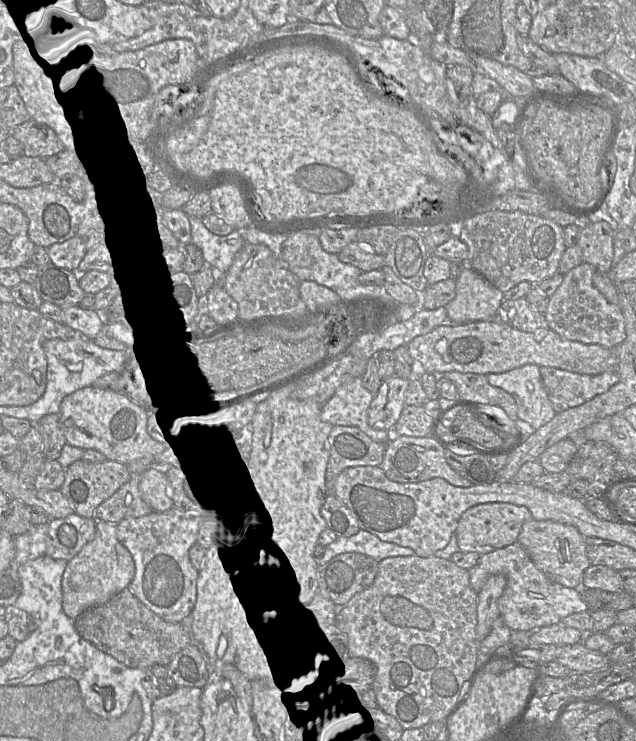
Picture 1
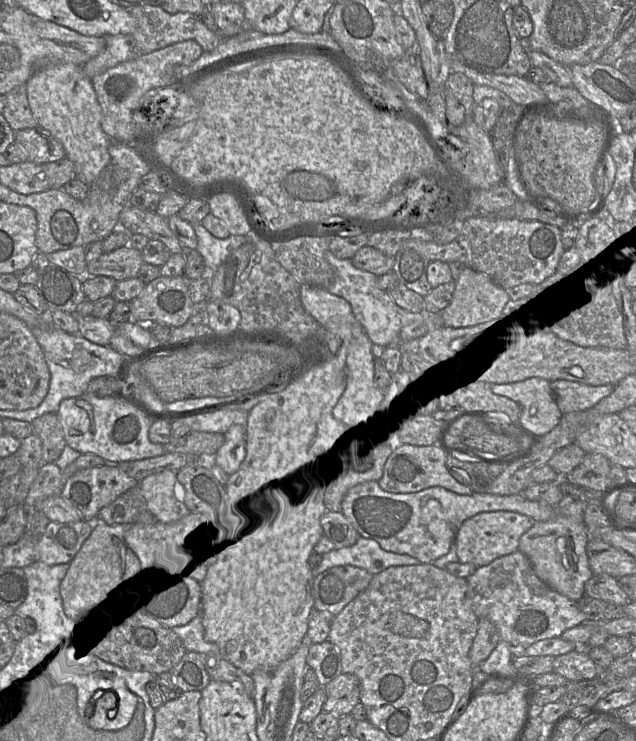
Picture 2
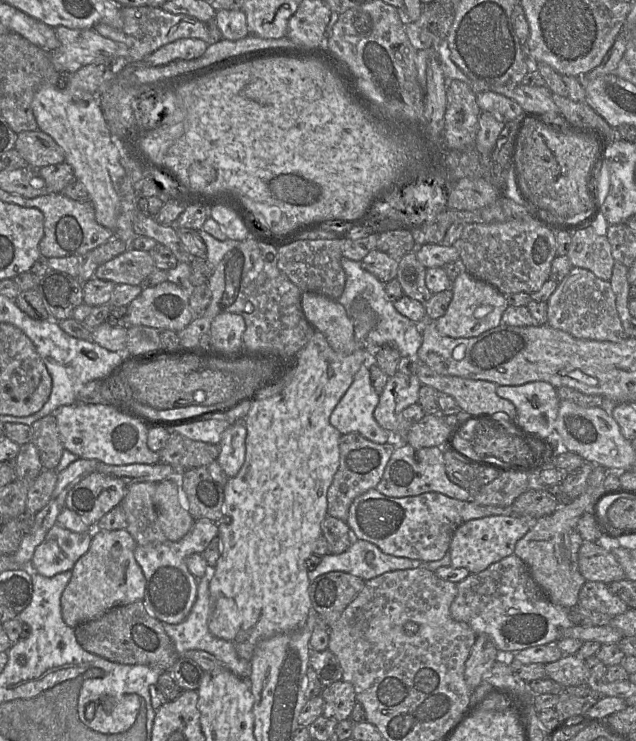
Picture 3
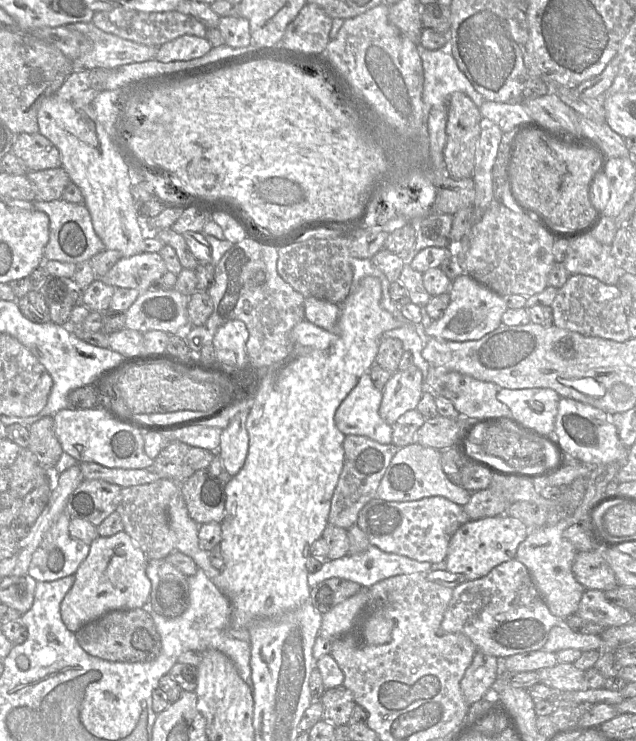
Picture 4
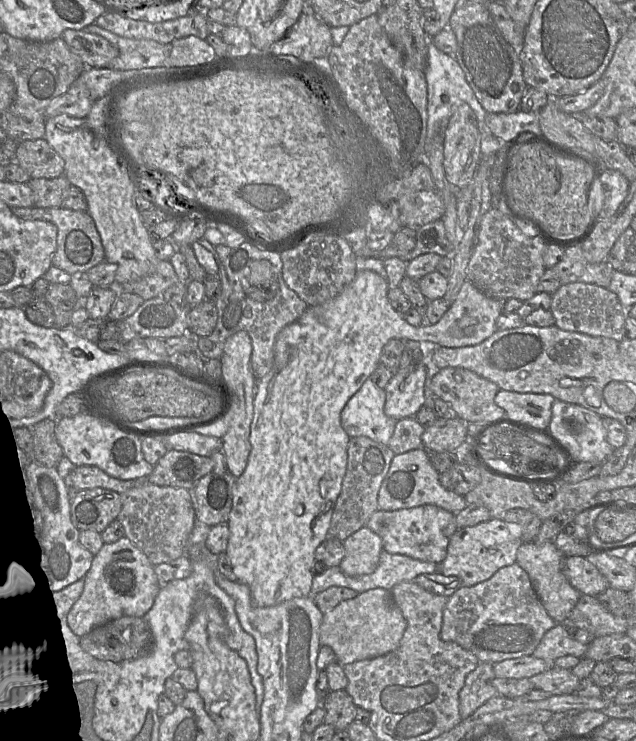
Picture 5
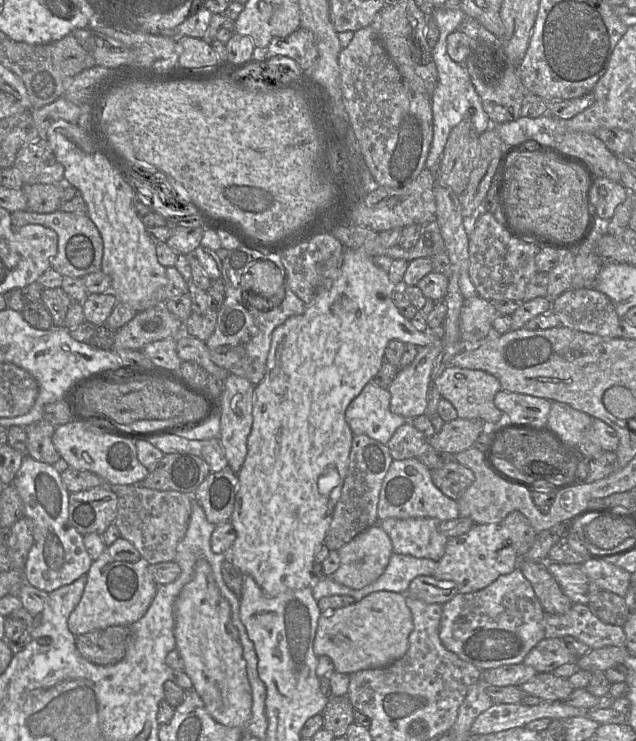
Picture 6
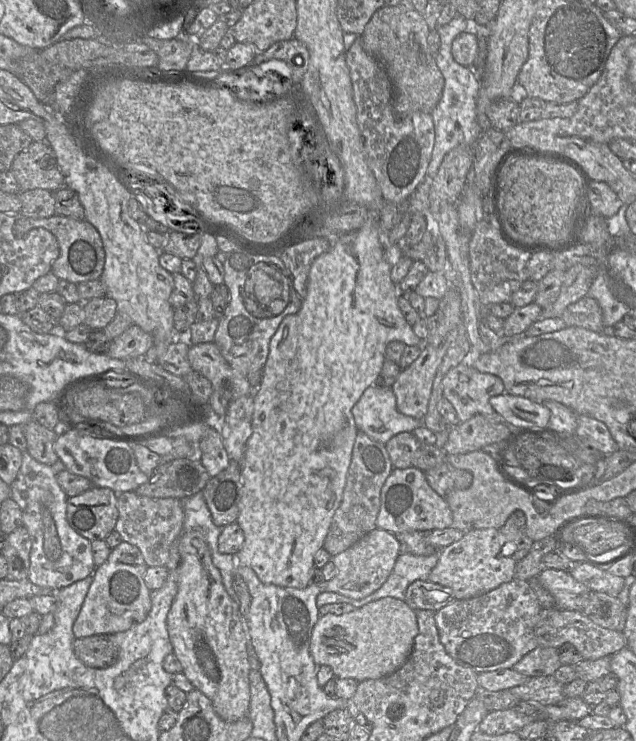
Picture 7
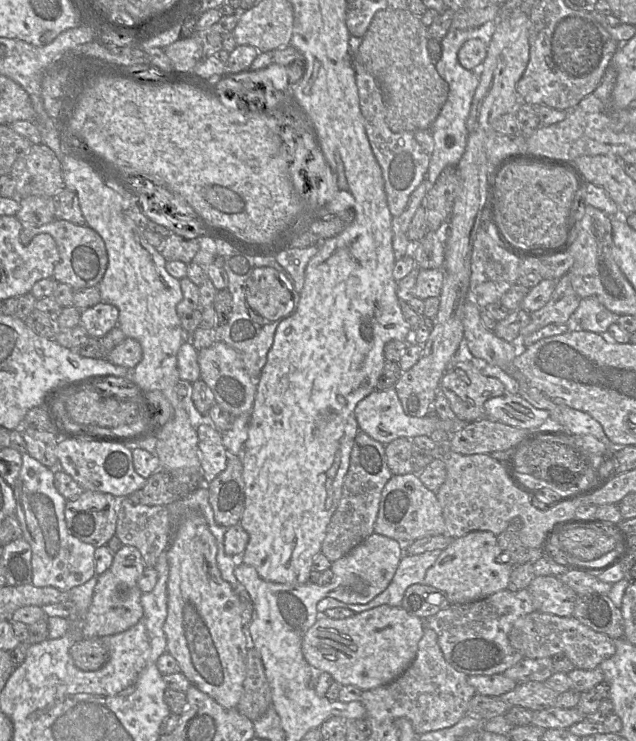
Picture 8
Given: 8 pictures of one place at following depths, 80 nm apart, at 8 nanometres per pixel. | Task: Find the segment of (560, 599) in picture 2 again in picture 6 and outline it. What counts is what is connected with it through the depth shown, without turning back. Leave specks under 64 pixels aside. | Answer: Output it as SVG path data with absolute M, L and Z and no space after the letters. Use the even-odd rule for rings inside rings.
M517 567L481 590L458 593L444 603L439 637L446 649L481 671L519 664L545 637L544 615L532 585Z

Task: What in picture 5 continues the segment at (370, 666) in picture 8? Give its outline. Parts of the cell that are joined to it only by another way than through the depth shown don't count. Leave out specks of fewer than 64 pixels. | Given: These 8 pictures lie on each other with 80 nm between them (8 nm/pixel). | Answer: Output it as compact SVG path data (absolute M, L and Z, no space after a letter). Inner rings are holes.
M374 588L358 593L356 597L342 601L332 610L323 613L319 643L320 646L329 646L334 651L337 662L340 665L346 665L360 660L383 656L395 650L400 644L406 626L407 622L394 602L391 591L383 588Z

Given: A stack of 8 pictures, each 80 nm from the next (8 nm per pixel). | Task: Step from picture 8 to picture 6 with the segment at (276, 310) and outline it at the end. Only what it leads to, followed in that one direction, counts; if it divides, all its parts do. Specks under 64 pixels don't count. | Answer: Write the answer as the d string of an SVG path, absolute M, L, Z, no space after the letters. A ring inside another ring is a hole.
M258 261L247 270L242 278L243 289L251 290L268 298L274 307L285 297L283 277L279 268L271 261Z

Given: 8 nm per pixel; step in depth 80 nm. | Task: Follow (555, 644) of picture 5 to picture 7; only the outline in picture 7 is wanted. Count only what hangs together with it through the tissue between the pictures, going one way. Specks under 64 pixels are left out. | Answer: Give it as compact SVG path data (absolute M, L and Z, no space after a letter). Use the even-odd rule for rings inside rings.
M537 646L512 668L532 678L551 676L561 665L558 648Z

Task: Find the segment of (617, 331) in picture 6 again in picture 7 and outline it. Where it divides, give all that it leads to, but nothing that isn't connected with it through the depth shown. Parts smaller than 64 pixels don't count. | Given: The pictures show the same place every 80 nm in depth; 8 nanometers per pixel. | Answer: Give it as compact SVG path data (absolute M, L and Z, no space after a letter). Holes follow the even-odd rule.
M586 295L570 304L562 313L566 327L580 327L593 332L604 332L603 314L597 300Z

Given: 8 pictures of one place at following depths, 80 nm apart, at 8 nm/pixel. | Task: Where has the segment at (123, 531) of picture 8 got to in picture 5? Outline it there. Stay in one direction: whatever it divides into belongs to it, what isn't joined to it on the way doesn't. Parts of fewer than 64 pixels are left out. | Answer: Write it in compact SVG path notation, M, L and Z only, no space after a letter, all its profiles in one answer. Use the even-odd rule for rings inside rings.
M148 483L130 488L120 497L121 510L116 520L122 525L125 537L145 554L153 566L186 554L187 540L196 519L190 490Z

